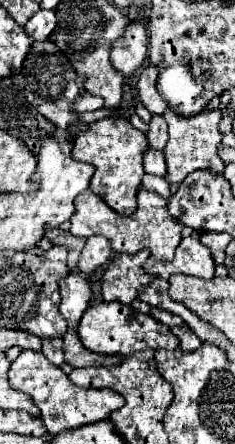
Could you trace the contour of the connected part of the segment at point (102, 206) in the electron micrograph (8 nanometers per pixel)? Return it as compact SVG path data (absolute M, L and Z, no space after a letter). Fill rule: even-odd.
M144 187L138 191L138 209L130 217L118 215L98 195L94 195L92 191L84 191L76 199L76 211L70 221L72 221L70 225L72 235L76 237L104 235L116 253L138 253L140 249L150 249L154 259L172 259L174 249L182 241L180 237L182 225L168 215L166 199L162 199L158 193L144 189Z

